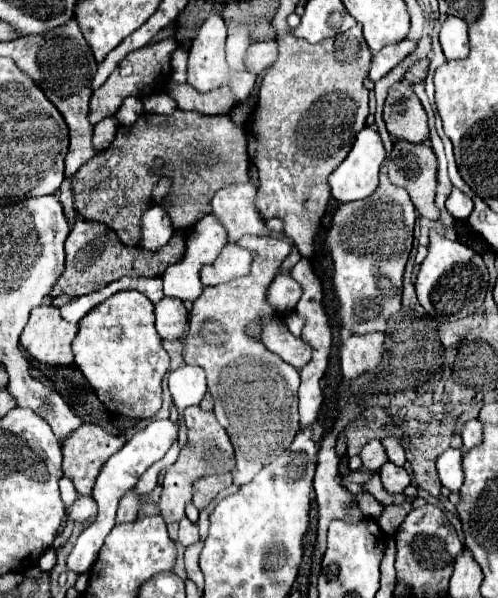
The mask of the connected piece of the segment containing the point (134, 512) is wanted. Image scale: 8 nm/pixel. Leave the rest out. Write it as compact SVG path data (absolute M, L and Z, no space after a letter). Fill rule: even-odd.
M128 489L120 503L118 503L118 513L116 513L116 523L130 523L130 521L136 521L138 517L138 511L140 511L140 495L136 493L136 489Z

